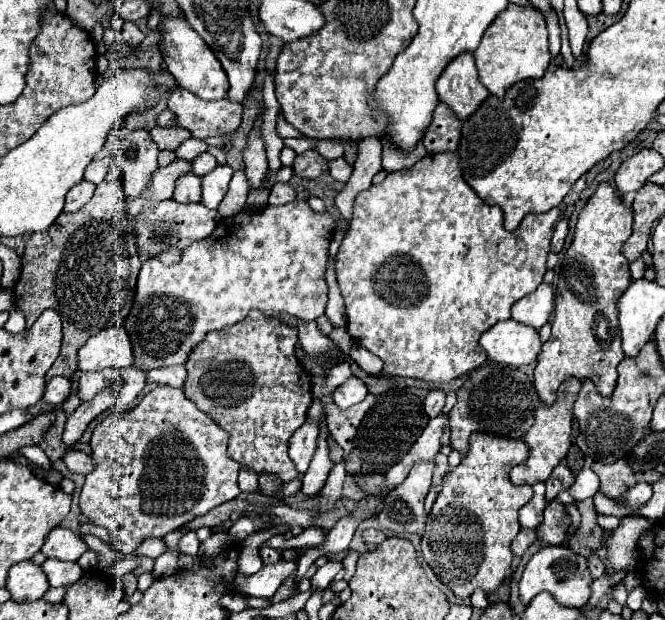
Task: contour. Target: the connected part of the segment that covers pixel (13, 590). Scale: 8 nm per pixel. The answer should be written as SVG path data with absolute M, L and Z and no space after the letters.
M25 560L9 568L5 588L9 590L11 600L29 602L29 600L39 600L49 588L49 584L41 566L33 564L31 560Z

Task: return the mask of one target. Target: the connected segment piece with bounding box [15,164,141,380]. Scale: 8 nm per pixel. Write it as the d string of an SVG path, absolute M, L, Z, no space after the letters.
M113 164L105 176L105 180L97 186L91 202L87 202L77 214L59 214L57 222L47 232L33 234L21 256L21 278L15 284L15 304L23 310L27 318L27 326L31 326L43 310L53 308L61 314L63 320L63 348L61 356L53 362L51 370L45 374L45 380L53 376L71 376L77 372L77 346L95 334L97 330L109 328L113 324L123 324L129 306L133 304L133 290L137 282L137 274L141 268L137 246L135 246L135 232L133 224L125 218L125 196L123 196L123 180L121 180L121 164Z

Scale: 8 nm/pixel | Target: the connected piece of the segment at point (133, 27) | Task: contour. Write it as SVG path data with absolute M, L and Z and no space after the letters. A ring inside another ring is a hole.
M125 22L123 30L121 30L121 40L123 40L123 42L127 42L127 44L131 44L131 46L137 46L137 44L141 44L143 38L145 38L145 36L143 36L143 32L139 30L139 26L137 26L135 22Z

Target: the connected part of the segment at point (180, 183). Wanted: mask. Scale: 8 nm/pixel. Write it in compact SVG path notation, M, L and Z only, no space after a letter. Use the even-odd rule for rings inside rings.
M193 172L183 174L177 180L173 200L177 200L177 202L199 202L201 200L201 178L195 176Z

